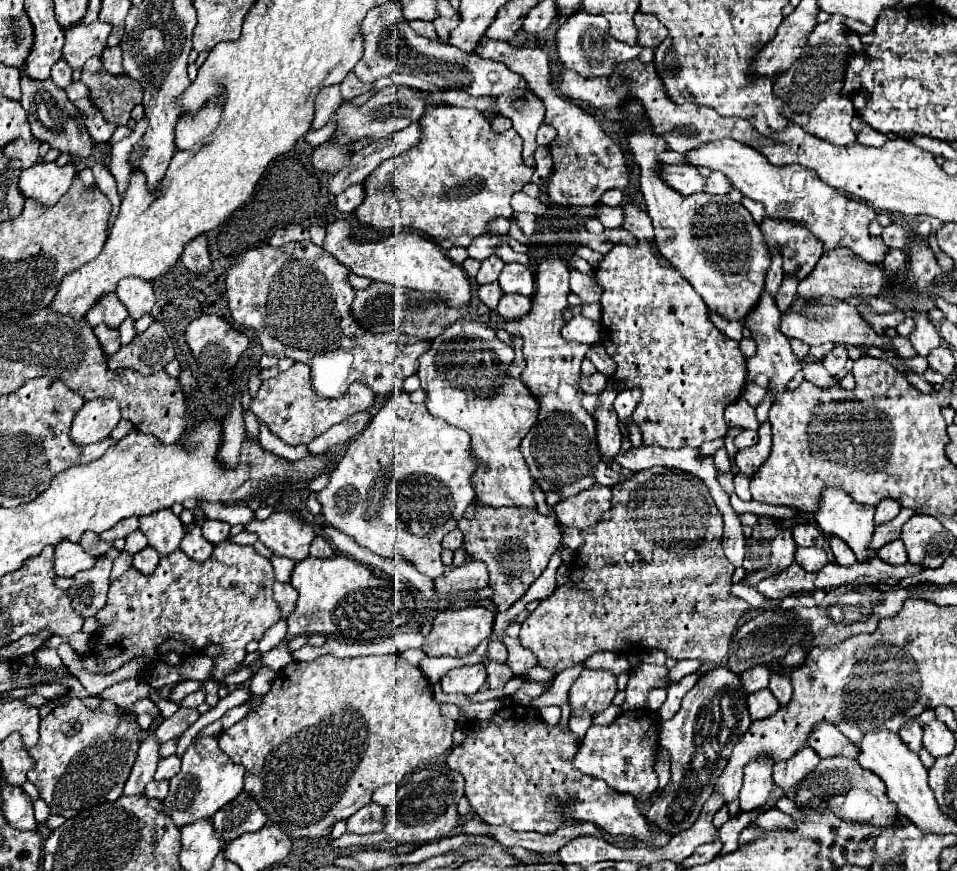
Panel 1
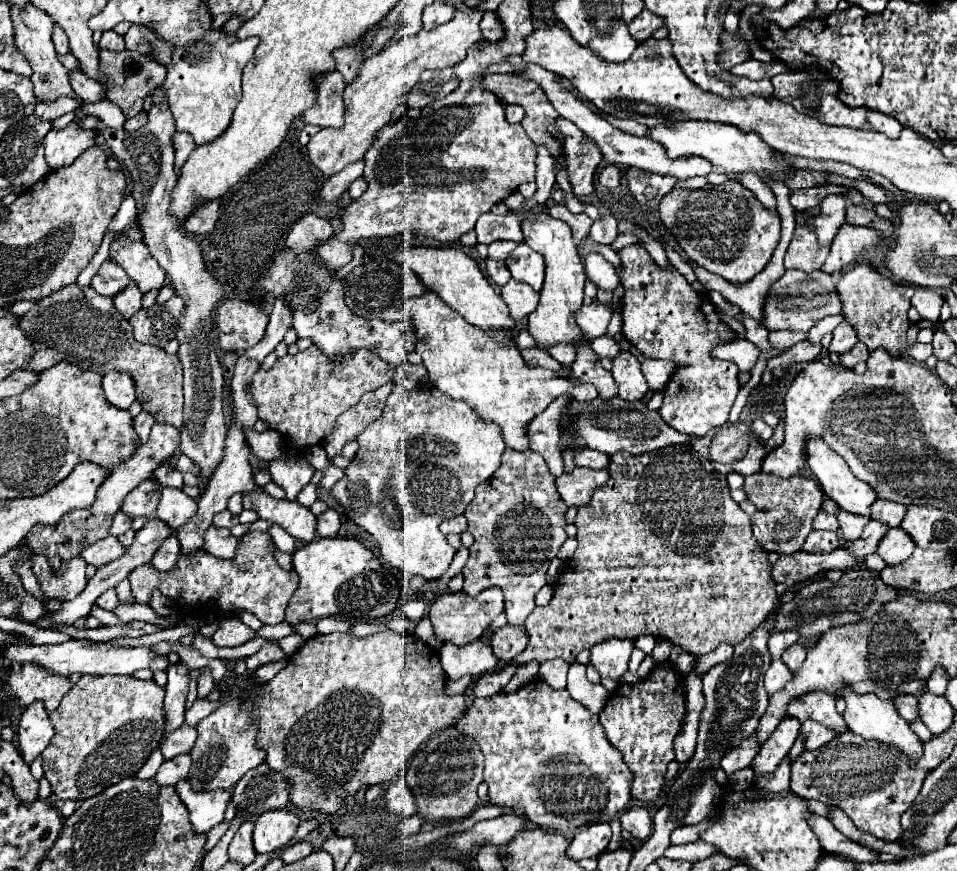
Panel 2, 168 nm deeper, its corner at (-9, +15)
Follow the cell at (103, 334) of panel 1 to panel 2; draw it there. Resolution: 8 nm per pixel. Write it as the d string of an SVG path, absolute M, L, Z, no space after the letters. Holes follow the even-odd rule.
M129 284L129 288L125 288L125 292L121 292L121 296L115 296L115 308L125 316L131 318L137 310L141 310L141 296L143 292L137 288L137 284Z

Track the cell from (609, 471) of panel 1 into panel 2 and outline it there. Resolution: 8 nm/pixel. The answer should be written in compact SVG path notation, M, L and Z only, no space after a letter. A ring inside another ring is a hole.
M577 450L575 452L575 466L583 466L583 468L593 468L593 470L601 470L609 464L609 456L605 456L603 452L597 450Z

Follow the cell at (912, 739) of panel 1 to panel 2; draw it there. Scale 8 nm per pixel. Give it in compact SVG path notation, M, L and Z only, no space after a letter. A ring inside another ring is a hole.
M897 696L897 700L893 700L897 712L901 718L905 718L907 722L913 722L919 718L919 710L917 710L917 698L915 696Z

